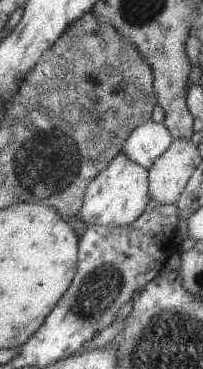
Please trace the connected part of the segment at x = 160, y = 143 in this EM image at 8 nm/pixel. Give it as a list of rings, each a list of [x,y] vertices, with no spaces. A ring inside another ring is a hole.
[[[146,120],[130,133],[122,151],[140,166],[149,169],[166,152],[173,139],[164,123]]]

